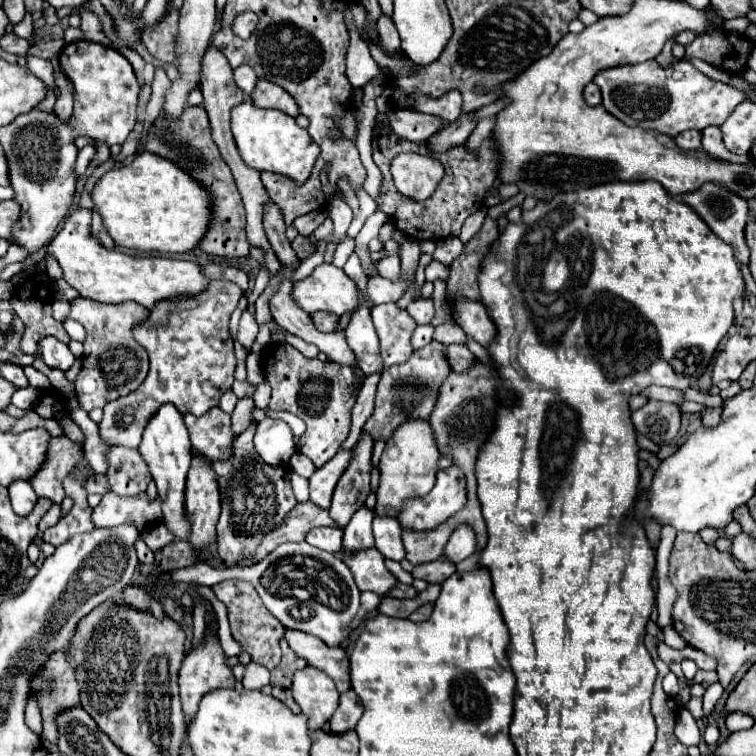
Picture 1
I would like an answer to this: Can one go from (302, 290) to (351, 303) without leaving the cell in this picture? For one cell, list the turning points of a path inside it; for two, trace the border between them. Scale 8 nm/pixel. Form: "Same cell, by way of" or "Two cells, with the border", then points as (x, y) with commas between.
Same cell, by way of (348, 300)

